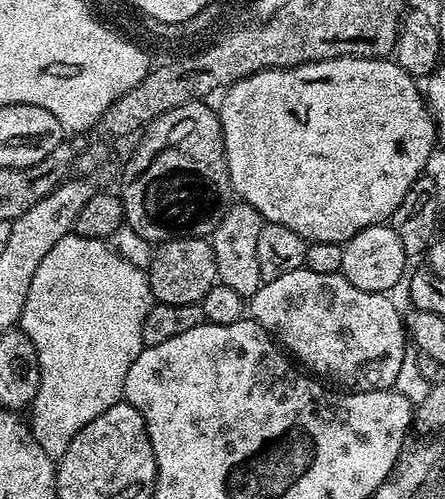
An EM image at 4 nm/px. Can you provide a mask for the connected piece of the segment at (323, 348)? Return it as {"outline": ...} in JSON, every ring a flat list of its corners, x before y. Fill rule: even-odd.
{"outline":[[301,268,264,282,250,299,250,314,263,330,267,330,293,359,303,363,313,375,352,392,386,390,395,387,406,345,405,319,402,314,400,318,395,304,388,298,391,297,387,293,371,294,362,288,354,288,354,284,350,284,341,273,319,274]]}

